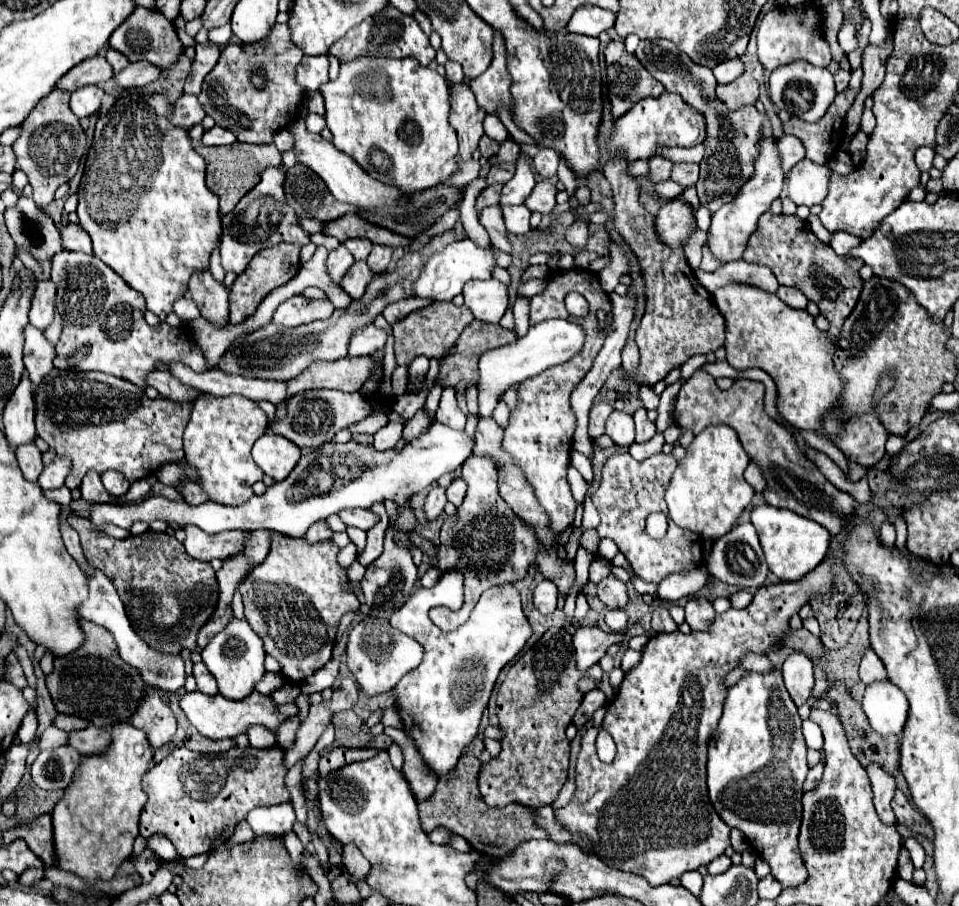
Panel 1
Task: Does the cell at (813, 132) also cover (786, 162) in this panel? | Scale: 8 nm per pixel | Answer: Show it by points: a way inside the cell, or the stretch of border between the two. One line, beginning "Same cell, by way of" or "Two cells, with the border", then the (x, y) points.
Two cells, with the border (786, 134), (794, 135), (795, 137), (797, 137), (797, 139), (801, 140), (801, 143), (803, 143), (803, 145), (805, 146), (806, 158)

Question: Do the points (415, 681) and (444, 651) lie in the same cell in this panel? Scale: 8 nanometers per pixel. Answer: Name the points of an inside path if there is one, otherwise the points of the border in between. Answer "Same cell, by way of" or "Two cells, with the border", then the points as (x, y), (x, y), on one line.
Same cell, by way of (444, 677)

